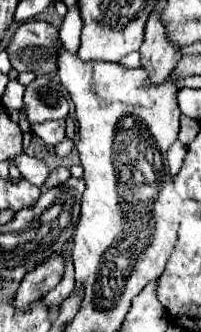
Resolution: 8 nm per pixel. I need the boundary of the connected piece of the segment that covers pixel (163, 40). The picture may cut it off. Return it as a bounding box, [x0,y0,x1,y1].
[141,17,183,83]

